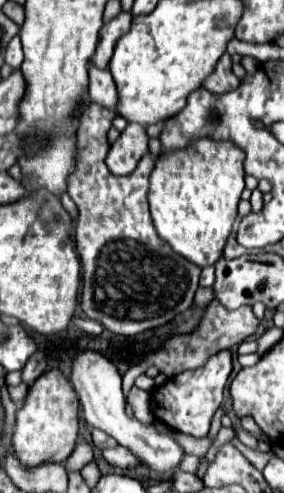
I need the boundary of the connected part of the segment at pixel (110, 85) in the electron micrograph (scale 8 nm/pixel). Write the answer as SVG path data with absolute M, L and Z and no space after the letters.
M90 64L88 74L90 74L88 96L94 98L94 102L102 102L104 106L110 106L110 110L114 110L116 90L114 90L114 80L110 78L110 70Z

